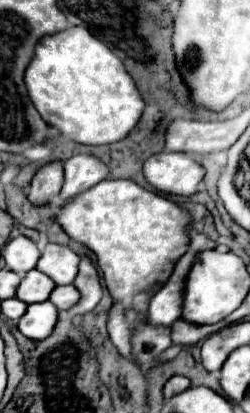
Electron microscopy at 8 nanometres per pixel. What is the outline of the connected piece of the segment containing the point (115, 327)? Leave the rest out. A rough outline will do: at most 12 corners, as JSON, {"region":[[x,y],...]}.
{"region":[[113,306],[107,330],[117,350],[131,358],[131,328],[123,308]]}

